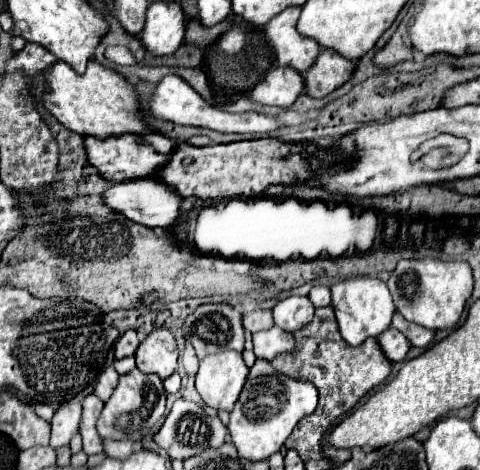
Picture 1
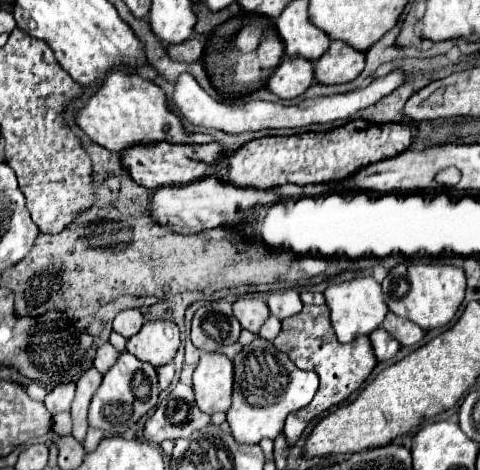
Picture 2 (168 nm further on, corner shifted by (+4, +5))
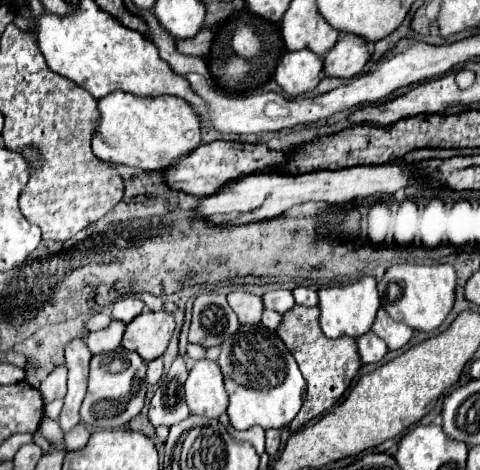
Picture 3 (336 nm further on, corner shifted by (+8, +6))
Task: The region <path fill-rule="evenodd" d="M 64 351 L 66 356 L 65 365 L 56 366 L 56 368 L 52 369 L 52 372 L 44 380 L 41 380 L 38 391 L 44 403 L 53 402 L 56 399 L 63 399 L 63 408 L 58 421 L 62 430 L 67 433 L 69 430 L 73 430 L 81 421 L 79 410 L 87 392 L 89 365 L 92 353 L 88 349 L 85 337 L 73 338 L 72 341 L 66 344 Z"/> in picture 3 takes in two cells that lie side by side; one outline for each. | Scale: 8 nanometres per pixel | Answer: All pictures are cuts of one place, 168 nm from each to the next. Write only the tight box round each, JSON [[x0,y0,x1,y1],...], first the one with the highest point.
[[58,337,92,433],[38,365,67,403]]

